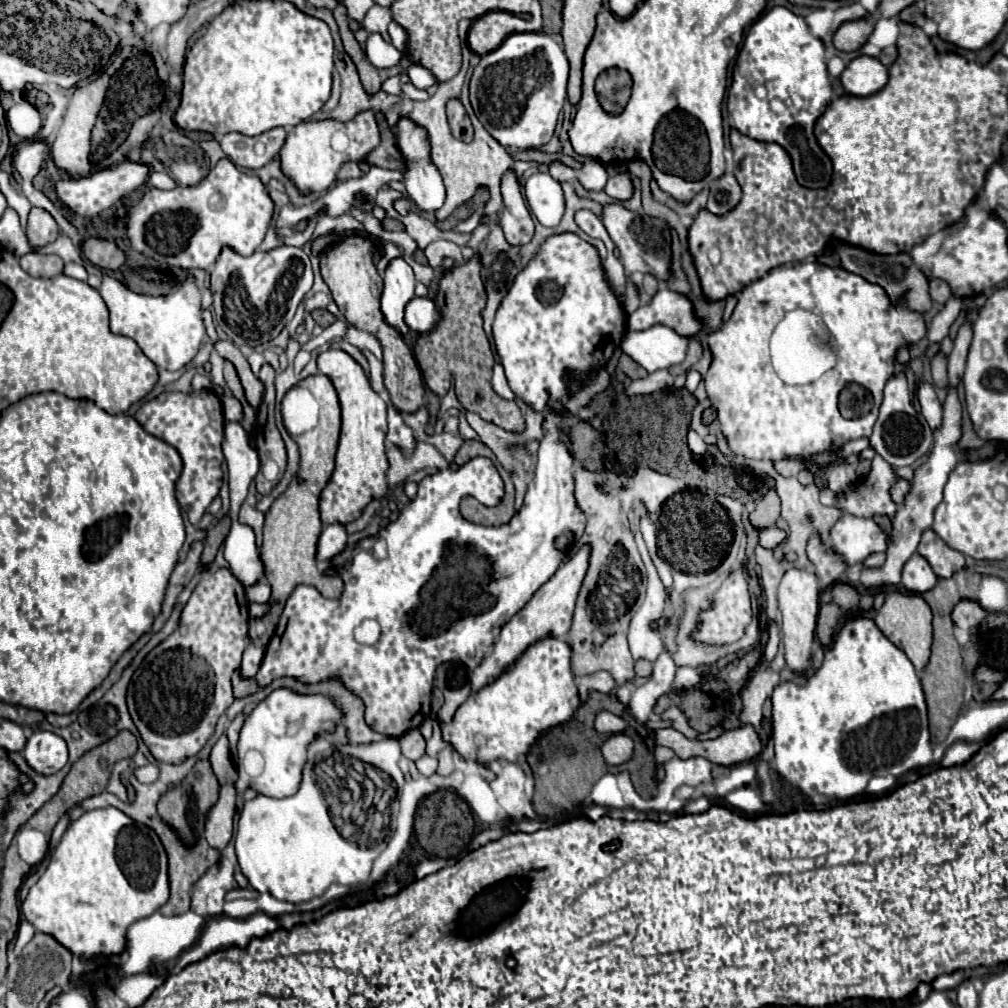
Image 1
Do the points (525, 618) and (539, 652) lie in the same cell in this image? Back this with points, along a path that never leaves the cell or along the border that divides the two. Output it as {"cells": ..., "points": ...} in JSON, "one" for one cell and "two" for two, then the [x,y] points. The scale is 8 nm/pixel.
{"cells":"two","points":[[472,691],[480,690],[483,686],[496,680],[537,640],[547,636],[566,640]]}

